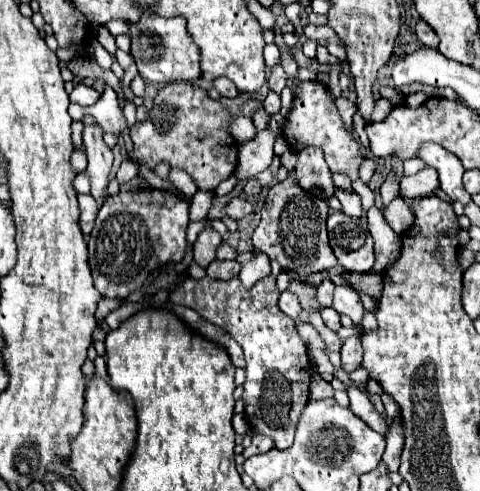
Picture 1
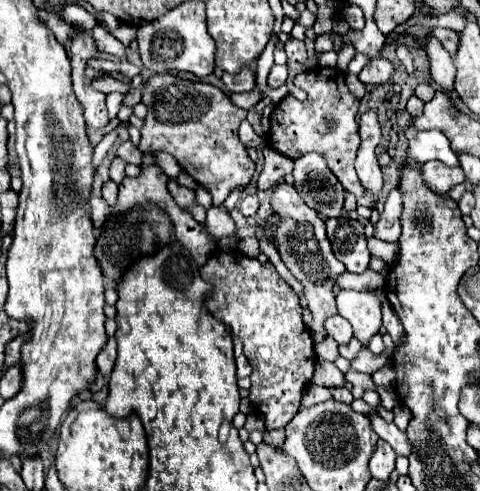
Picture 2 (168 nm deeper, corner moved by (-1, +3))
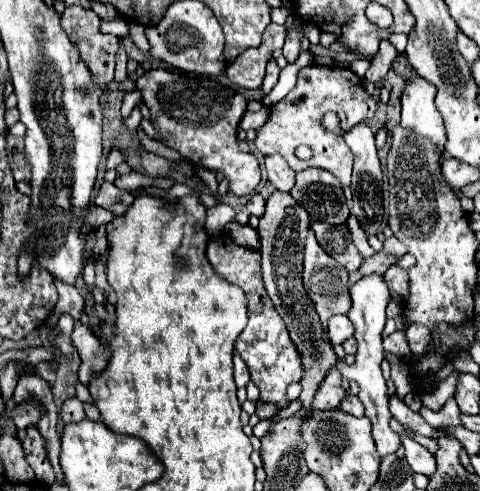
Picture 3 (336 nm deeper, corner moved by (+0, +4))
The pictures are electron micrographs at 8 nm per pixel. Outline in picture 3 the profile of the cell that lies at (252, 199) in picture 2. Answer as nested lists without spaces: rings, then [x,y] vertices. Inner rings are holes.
[[[255,194],[255,196],[247,202],[247,212],[249,212],[249,214],[255,214],[257,218],[263,216],[263,212],[265,212],[265,200],[263,200],[261,194]]]

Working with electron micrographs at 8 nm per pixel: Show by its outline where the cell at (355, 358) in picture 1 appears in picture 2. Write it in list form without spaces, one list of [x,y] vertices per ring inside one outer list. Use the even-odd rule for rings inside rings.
[[[362,347],[360,353],[352,359],[352,369],[358,373],[374,373],[380,367],[384,367],[388,363],[388,359],[384,355],[374,355],[368,347]]]

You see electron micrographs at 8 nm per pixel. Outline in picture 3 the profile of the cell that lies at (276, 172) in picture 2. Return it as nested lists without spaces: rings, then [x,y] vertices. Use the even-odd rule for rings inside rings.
[[[279,154],[273,156],[265,156],[265,170],[269,176],[269,182],[283,192],[289,192],[295,184],[295,172],[291,170],[291,166],[285,162],[285,158],[281,158]]]

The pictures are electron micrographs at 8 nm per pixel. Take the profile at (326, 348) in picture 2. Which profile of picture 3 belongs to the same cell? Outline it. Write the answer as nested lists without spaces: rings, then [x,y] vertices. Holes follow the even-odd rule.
[[[371,274],[371,276],[363,276],[361,280],[357,280],[351,288],[351,300],[353,300],[353,308],[347,314],[349,320],[355,324],[355,340],[357,340],[357,360],[355,364],[347,365],[341,359],[337,360],[335,368],[339,370],[342,377],[347,380],[355,380],[359,384],[359,394],[357,398],[363,402],[365,406],[365,416],[371,420],[373,424],[373,438],[377,444],[377,452],[381,456],[393,454],[397,452],[397,448],[401,446],[399,436],[389,428],[389,420],[393,418],[389,412],[389,394],[387,394],[387,386],[385,386],[385,378],[381,374],[381,360],[383,360],[383,344],[381,344],[381,332],[385,326],[385,308],[391,300],[389,288],[383,280],[383,276],[379,274]]]

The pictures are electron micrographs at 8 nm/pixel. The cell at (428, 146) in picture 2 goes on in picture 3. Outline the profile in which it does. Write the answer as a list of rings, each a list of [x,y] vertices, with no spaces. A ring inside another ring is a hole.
[[[413,74],[401,94],[401,126],[411,128],[415,134],[425,134],[437,146],[445,146],[445,126],[439,110],[435,108],[435,86]]]

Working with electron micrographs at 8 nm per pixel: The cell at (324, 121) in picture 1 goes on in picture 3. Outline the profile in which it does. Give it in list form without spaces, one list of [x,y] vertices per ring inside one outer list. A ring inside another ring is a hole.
[[[305,66],[299,70],[297,86],[277,104],[271,106],[269,120],[265,126],[257,132],[255,146],[263,156],[269,154],[281,154],[289,166],[295,172],[303,172],[307,168],[323,168],[329,170],[337,180],[341,182],[343,188],[351,184],[353,170],[353,154],[347,148],[345,140],[341,134],[327,132],[321,124],[321,118],[325,112],[335,112],[339,118],[339,126],[343,132],[351,130],[355,124],[373,118],[377,110],[377,100],[369,96],[363,88],[363,80],[351,72],[349,68],[341,66]],[[299,144],[307,144],[313,148],[313,158],[311,160],[299,160],[295,156],[295,148]]]

